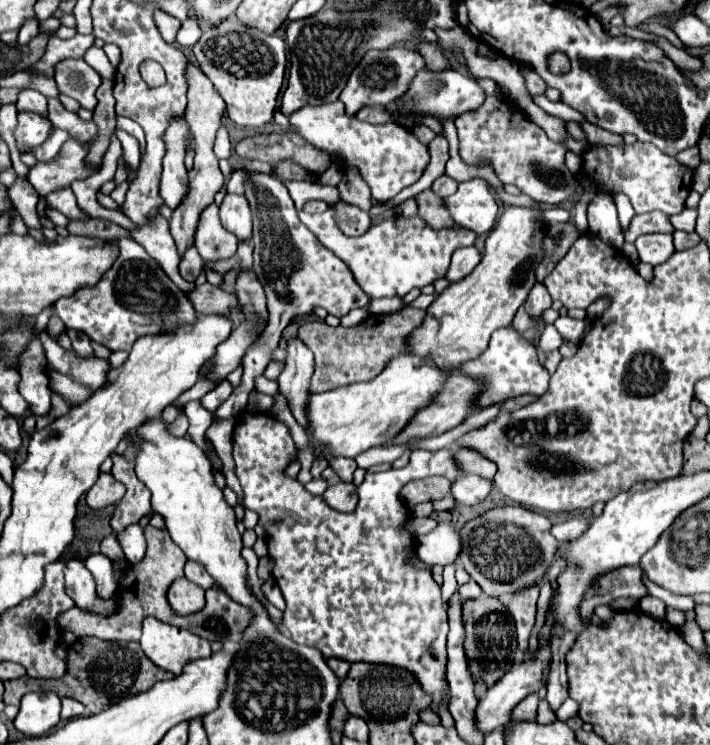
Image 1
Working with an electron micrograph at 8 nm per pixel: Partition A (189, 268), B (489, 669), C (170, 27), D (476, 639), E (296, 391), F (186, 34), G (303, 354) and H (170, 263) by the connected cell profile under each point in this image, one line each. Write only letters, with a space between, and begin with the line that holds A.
A
B D
C
E G
F
H

